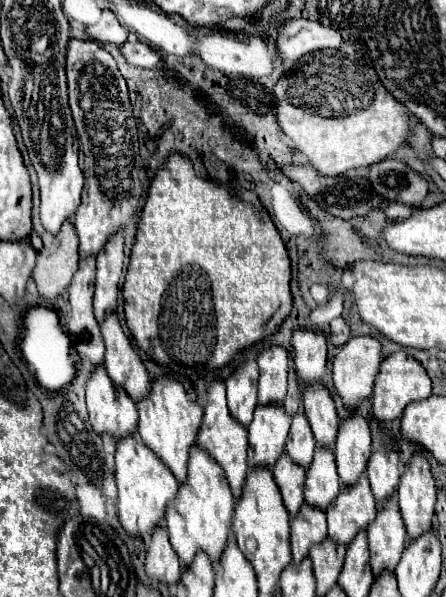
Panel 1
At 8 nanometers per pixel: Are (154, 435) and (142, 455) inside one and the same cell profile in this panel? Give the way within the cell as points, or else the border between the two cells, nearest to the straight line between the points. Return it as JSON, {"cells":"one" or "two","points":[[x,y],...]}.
{"cells":"two","points":[[137,431],[137,435],[140,435],[146,446],[161,458],[161,463],[164,463],[165,467],[169,468],[169,471],[172,471],[179,485]]}

